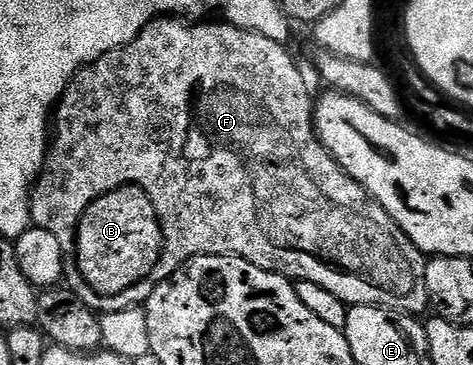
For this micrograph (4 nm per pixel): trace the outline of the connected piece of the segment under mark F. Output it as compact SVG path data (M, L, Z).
M159 17L153 19L143 31L128 44L127 47L120 49L112 49L108 53L104 53L104 57L100 57L96 61L92 61L86 67L80 68L72 77L72 81L64 89L64 93L58 98L57 107L52 111L52 134L49 144L46 149L46 160L42 166L42 172L38 174L38 179L34 182L30 193L30 218L33 226L51 231L60 241L63 249L69 248L75 242L75 231L78 228L78 223L81 220L82 214L90 205L101 195L107 194L109 191L116 190L117 187L128 186L134 184L140 189L146 191L148 197L155 206L155 213L158 214L159 225L162 226L162 251L156 261L155 268L148 273L146 279L140 280L133 288L119 295L112 296L108 299L108 307L111 311L122 311L126 307L145 304L146 298L154 292L154 287L160 285L168 277L172 277L187 261L194 258L195 255L238 255L242 259L248 260L252 265L256 265L265 271L277 271L279 275L286 276L291 281L301 281L304 283L315 283L320 285L320 289L328 289L328 293L332 293L336 297L340 297L340 301L347 305L356 307L386 307L389 311L400 311L404 315L412 315L415 317L421 316L422 310L427 310L430 307L430 298L428 297L428 285L426 284L426 264L427 256L422 254L419 247L411 241L404 233L404 229L400 229L400 225L396 225L396 221L392 221L392 217L385 211L371 195L367 195L366 190L349 175L340 164L328 153L328 149L318 140L318 132L314 129L314 109L316 106L315 100L310 100L310 91L306 88L306 79L302 76L302 71L298 68L298 63L292 56L286 52L287 48L283 44L272 41L272 37L264 37L255 31L248 29L240 29L234 27L225 21L217 21L218 23L210 23L214 21L194 21L189 27L189 22L183 21L178 17Z

